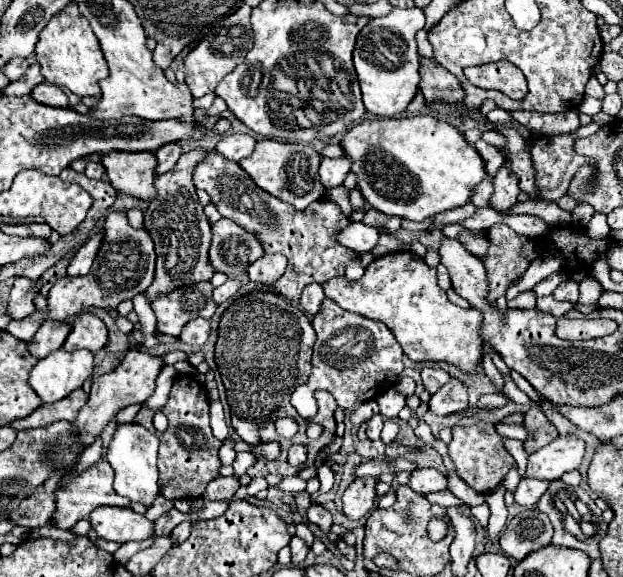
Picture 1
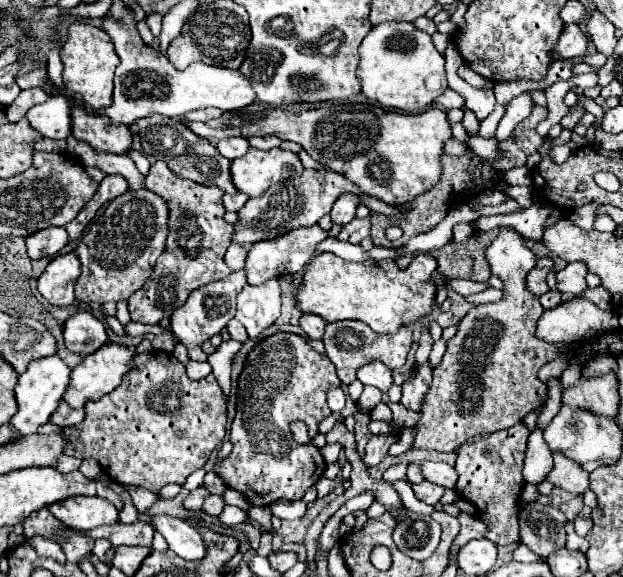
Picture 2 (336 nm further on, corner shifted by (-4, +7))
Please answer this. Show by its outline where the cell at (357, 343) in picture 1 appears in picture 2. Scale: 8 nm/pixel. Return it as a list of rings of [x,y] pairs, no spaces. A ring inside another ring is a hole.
[[[336,321],[326,325],[326,333],[324,333],[324,347],[326,347],[326,357],[332,359],[334,367],[336,367],[336,375],[338,379],[348,385],[356,379],[356,369],[372,359],[376,361],[384,361],[386,367],[390,369],[398,369],[404,365],[406,355],[410,351],[412,345],[412,331],[408,325],[402,325],[396,333],[392,335],[376,335],[366,323],[360,321]]]

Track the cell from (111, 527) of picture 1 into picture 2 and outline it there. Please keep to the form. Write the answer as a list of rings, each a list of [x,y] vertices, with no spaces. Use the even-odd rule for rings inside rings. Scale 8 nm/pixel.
[[[66,497],[48,509],[60,523],[78,531],[114,525],[118,519],[118,509],[102,497]]]

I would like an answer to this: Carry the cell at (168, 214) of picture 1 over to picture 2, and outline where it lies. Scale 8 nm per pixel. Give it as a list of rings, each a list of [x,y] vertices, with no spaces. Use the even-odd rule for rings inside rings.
[[[156,161],[150,167],[144,185],[146,189],[156,191],[168,201],[170,233],[166,239],[166,249],[158,257],[152,275],[146,279],[144,287],[128,299],[128,311],[132,321],[136,323],[158,325],[162,319],[170,319],[170,315],[184,305],[184,301],[194,289],[210,281],[224,279],[232,271],[224,263],[224,253],[232,243],[234,227],[224,221],[224,193],[218,187],[206,187],[190,179],[180,179],[162,161]]]

